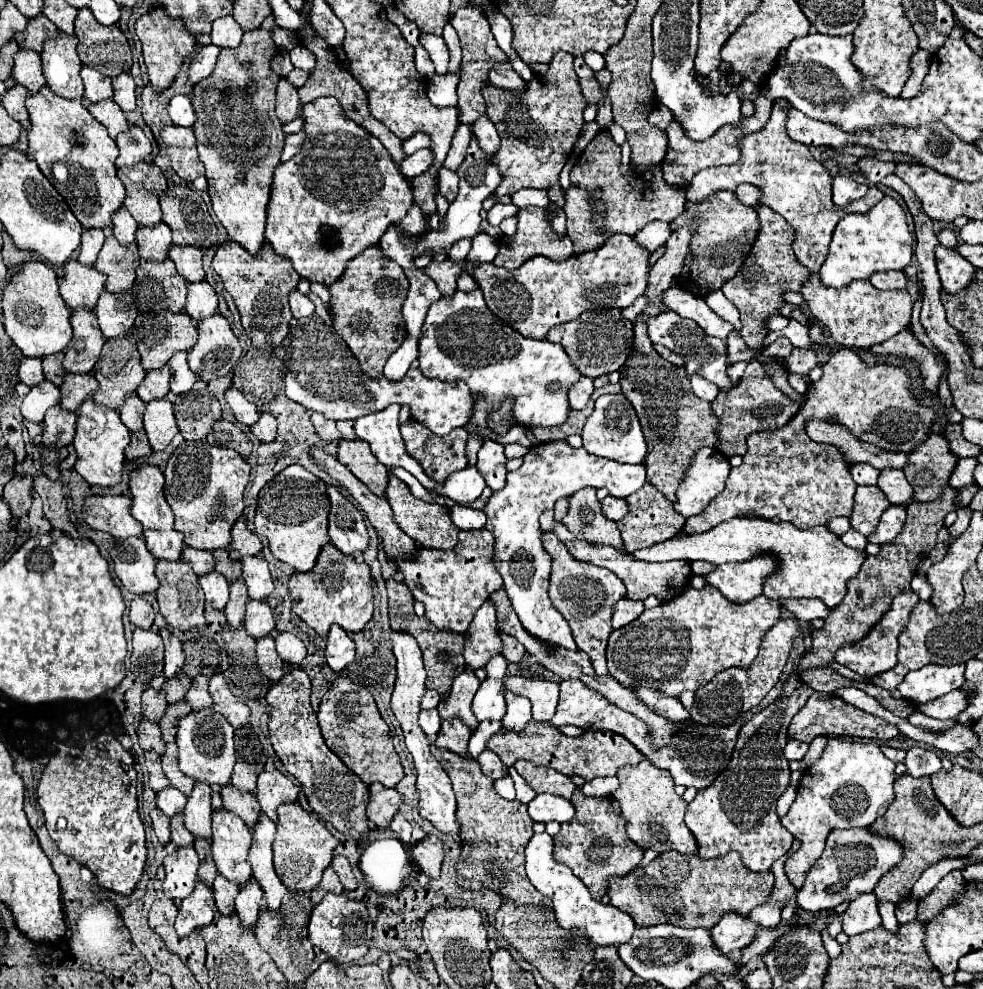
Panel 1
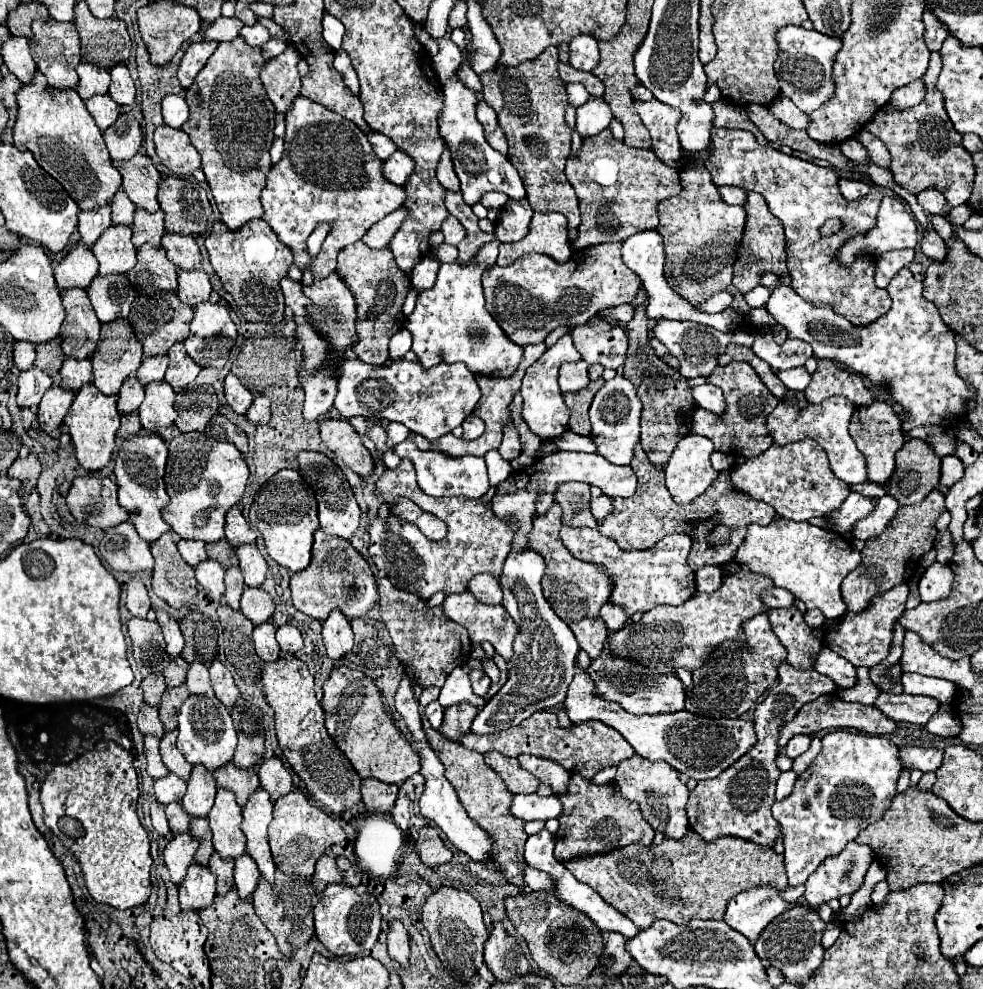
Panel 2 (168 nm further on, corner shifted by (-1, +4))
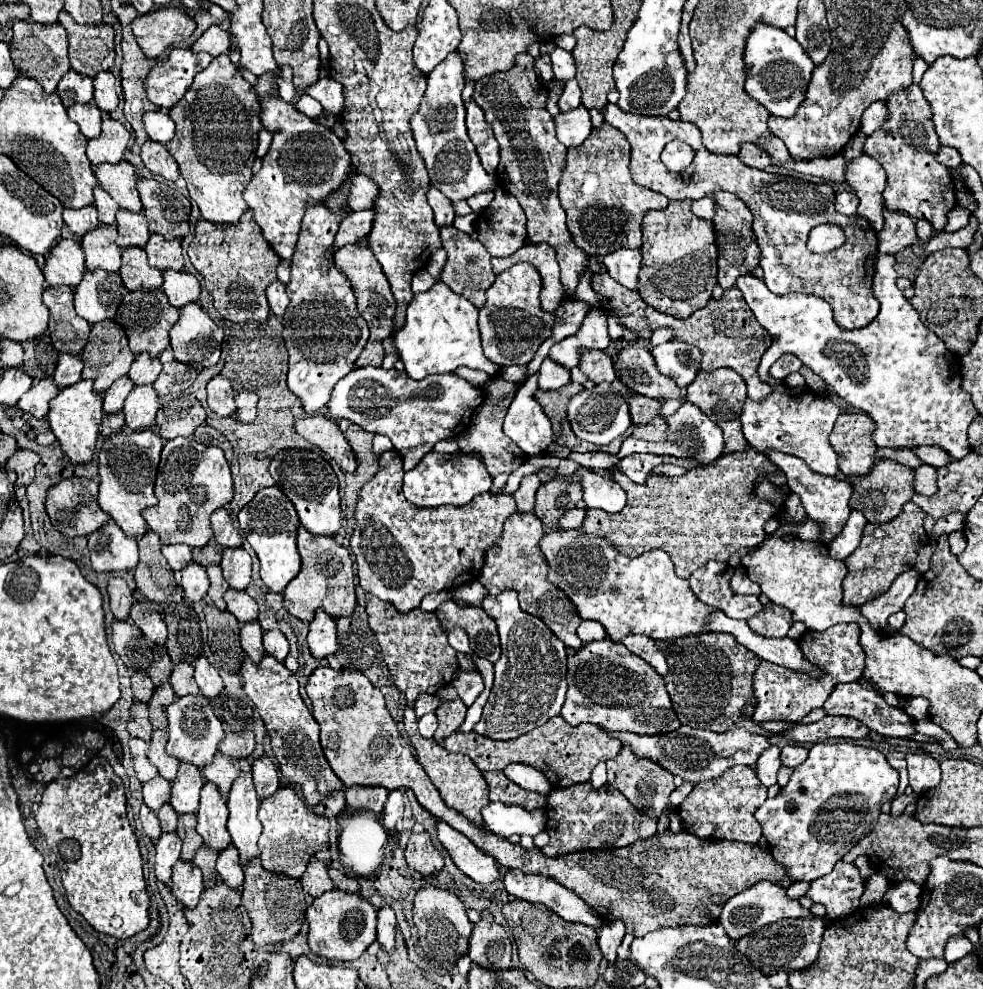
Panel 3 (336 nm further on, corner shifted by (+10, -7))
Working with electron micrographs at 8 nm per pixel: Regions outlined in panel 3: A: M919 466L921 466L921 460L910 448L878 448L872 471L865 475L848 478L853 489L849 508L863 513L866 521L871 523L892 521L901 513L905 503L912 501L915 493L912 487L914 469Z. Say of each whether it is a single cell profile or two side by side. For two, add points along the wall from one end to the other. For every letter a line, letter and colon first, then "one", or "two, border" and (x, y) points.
A: two, border (876, 460), (889, 458), (905, 464), (913, 470)

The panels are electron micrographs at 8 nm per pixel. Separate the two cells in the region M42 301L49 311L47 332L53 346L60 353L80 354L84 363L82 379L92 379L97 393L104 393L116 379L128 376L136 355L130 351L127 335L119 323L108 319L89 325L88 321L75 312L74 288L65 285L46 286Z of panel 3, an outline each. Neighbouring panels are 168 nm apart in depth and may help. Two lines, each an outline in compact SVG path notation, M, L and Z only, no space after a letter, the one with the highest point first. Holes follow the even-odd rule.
M46 286L42 301L49 311L48 334L60 353L81 354L91 332L91 325L74 308L74 288Z
M111 319L91 325L87 345L81 351L80 356L84 363L82 379L92 379L94 390L101 394L109 389L116 379L128 376L136 357L129 349L128 338L124 329L121 328L119 323Z

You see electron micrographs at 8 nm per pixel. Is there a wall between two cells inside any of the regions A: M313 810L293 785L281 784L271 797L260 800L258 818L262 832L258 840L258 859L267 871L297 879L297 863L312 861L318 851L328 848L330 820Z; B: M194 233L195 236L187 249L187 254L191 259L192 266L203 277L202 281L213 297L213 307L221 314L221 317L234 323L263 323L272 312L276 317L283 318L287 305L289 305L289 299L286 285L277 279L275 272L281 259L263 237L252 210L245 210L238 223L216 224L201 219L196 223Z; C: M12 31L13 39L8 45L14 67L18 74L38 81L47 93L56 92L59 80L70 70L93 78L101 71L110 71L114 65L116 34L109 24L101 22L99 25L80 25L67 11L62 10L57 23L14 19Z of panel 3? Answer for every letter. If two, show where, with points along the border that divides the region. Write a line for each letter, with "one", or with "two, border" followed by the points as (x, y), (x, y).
A: one
B: two, border (276, 280), (273, 280), (265, 289), (266, 301), (270, 311)
C: two, border (58, 21), (66, 33), (67, 55), (71, 69)

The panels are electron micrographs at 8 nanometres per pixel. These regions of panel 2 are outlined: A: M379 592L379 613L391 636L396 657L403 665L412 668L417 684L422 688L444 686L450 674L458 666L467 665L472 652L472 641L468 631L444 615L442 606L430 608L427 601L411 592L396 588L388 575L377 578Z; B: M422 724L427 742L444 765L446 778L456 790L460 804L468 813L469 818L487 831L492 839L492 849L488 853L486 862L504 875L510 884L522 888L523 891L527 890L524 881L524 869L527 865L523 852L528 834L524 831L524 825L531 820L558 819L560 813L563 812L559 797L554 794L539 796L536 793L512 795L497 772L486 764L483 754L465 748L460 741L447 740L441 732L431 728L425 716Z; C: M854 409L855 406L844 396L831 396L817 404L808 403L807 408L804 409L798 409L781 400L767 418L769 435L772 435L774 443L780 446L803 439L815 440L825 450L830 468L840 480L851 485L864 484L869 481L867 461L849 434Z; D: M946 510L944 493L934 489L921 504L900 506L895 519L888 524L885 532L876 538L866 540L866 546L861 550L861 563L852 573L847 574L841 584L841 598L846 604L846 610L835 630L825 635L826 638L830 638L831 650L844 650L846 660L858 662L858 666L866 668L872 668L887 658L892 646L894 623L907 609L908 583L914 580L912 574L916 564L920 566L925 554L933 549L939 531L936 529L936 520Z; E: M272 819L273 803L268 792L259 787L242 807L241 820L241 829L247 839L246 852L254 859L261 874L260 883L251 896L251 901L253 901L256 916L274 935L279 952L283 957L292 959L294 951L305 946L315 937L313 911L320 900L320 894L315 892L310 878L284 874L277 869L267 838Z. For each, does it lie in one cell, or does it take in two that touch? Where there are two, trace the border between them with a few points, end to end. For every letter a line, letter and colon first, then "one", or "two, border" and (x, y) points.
A: one
B: two, border (513, 795), (509, 809), (513, 815), (520, 817), (525, 822)
C: one
D: two, border (907, 583), (899, 583), (879, 593), (859, 613), (854, 611), (845, 613)
E: two, border (277, 869), (274, 872), (274, 882), (272, 884), (261, 877)

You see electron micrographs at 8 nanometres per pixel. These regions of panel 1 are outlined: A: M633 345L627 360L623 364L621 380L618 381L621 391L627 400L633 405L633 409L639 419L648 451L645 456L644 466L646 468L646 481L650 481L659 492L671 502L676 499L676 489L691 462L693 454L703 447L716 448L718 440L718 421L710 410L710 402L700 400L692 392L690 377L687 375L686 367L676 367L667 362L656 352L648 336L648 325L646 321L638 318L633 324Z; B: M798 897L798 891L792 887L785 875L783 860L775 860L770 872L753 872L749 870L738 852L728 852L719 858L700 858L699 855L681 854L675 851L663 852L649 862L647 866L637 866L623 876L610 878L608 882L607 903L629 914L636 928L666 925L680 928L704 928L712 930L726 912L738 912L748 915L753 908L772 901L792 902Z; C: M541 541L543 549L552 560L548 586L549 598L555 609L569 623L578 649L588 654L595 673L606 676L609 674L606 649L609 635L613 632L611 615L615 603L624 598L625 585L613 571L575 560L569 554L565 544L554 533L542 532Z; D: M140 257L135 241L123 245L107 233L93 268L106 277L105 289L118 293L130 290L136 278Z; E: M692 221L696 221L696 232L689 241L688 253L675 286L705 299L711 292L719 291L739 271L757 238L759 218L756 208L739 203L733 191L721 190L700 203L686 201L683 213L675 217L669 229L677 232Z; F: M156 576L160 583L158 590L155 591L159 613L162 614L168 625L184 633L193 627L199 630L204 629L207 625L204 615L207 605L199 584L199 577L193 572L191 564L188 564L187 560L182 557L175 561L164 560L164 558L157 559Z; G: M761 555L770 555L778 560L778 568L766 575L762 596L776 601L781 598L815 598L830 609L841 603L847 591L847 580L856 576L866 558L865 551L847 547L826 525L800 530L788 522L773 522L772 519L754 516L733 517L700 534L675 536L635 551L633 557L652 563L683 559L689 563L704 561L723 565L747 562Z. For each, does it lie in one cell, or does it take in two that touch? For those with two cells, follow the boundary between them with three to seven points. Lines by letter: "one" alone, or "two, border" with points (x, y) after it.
A: one
B: two, border (771, 871), (774, 876), (774, 882), (772, 891), (768, 896), (768, 901)
C: one
D: one
E: one
F: one
G: one

